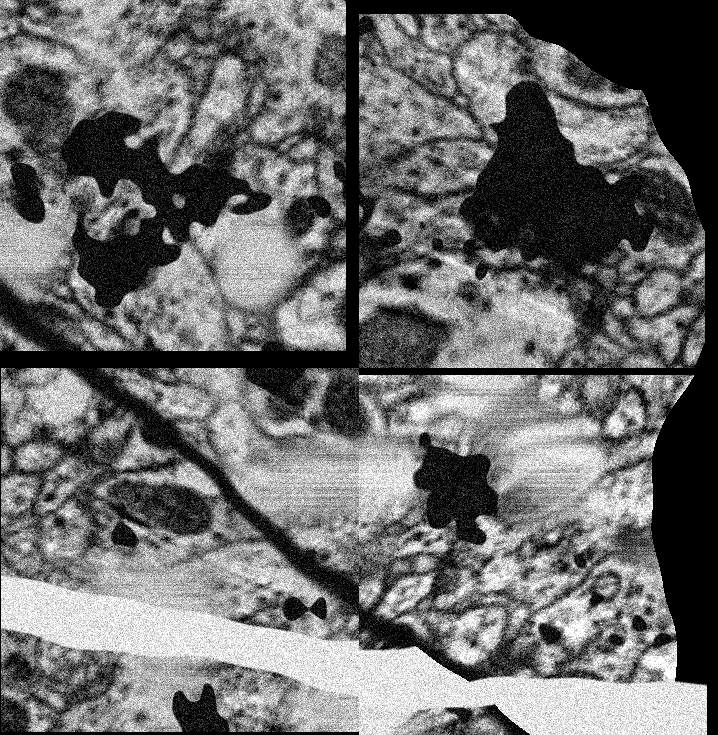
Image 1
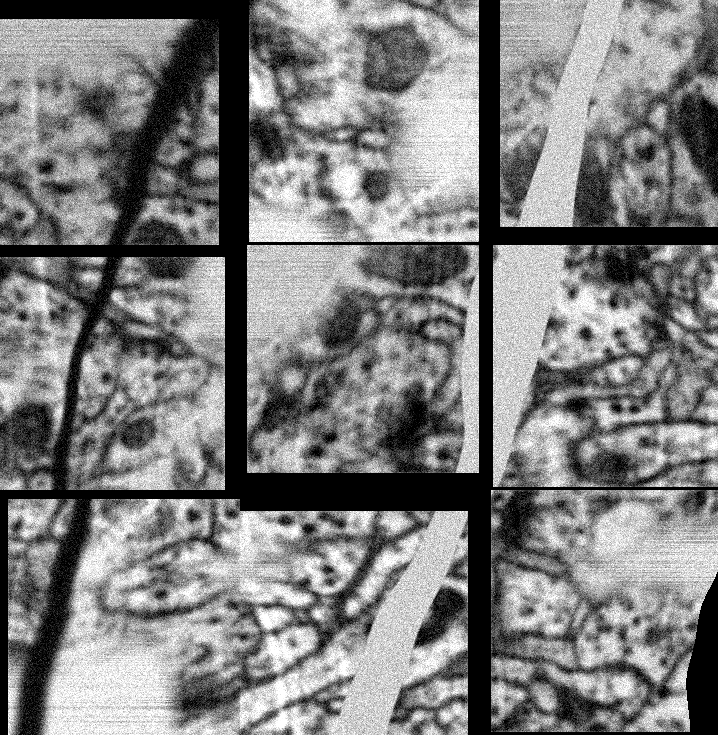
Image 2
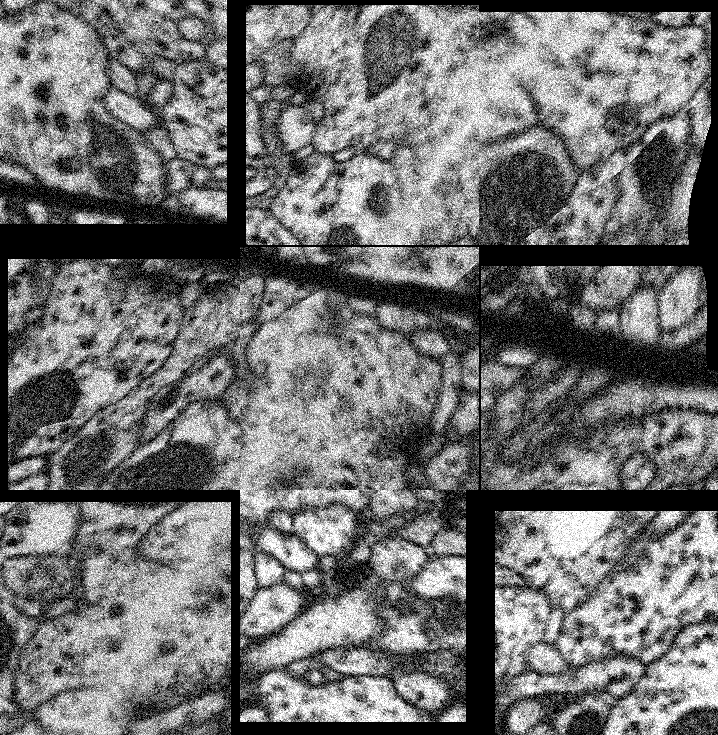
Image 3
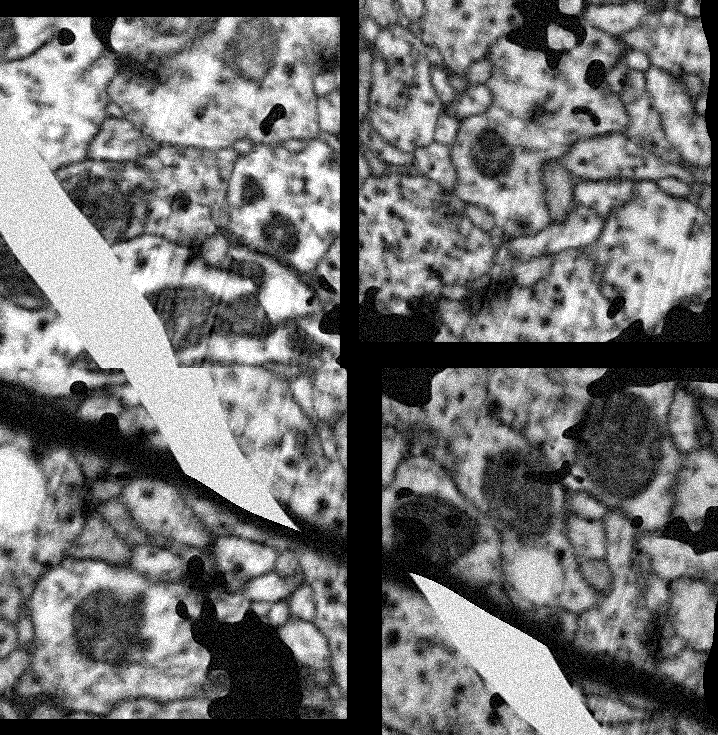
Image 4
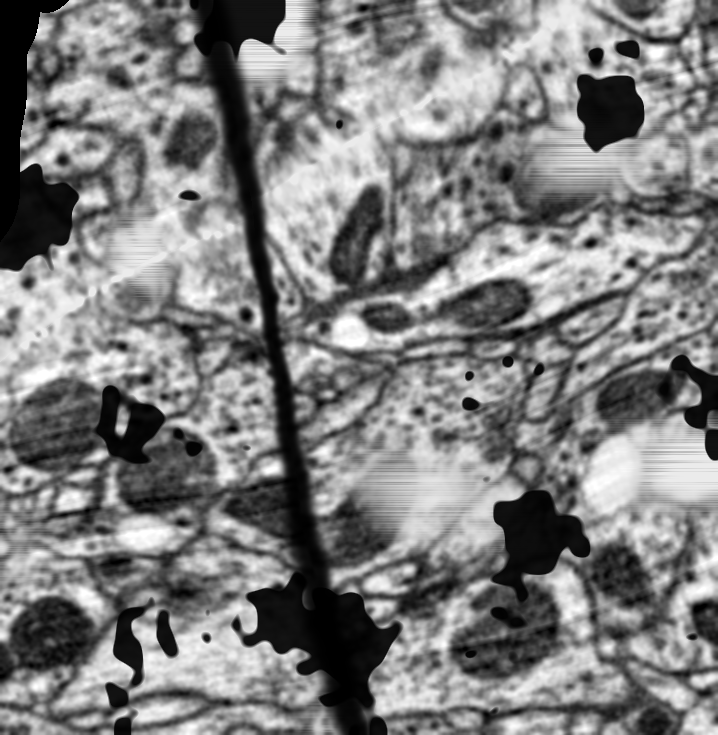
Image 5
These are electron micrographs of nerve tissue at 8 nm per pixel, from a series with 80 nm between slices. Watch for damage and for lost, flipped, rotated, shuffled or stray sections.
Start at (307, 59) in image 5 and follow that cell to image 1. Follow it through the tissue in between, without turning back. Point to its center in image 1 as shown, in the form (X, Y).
(218, 112)

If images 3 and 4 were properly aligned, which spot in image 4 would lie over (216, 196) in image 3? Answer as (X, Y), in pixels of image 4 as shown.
(402, 178)

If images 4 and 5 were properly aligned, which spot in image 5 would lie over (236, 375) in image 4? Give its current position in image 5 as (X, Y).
(428, 382)

